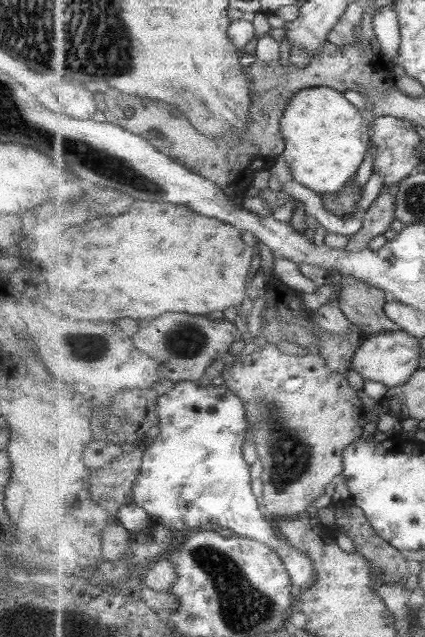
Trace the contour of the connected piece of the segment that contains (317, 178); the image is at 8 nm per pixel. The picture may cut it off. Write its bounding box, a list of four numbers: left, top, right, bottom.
[281,86,371,195]

